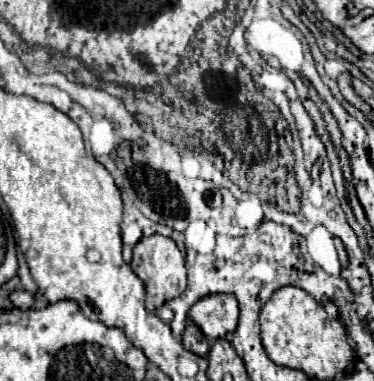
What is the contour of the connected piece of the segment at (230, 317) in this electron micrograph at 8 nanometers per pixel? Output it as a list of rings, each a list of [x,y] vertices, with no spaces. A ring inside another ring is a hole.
[[[232,294],[206,296],[192,306],[190,322],[196,324],[208,340],[224,338],[236,330],[238,302]]]

